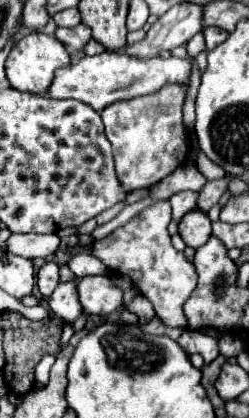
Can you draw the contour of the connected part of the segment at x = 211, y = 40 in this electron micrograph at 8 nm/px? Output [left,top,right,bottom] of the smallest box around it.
[202,27,228,51]

